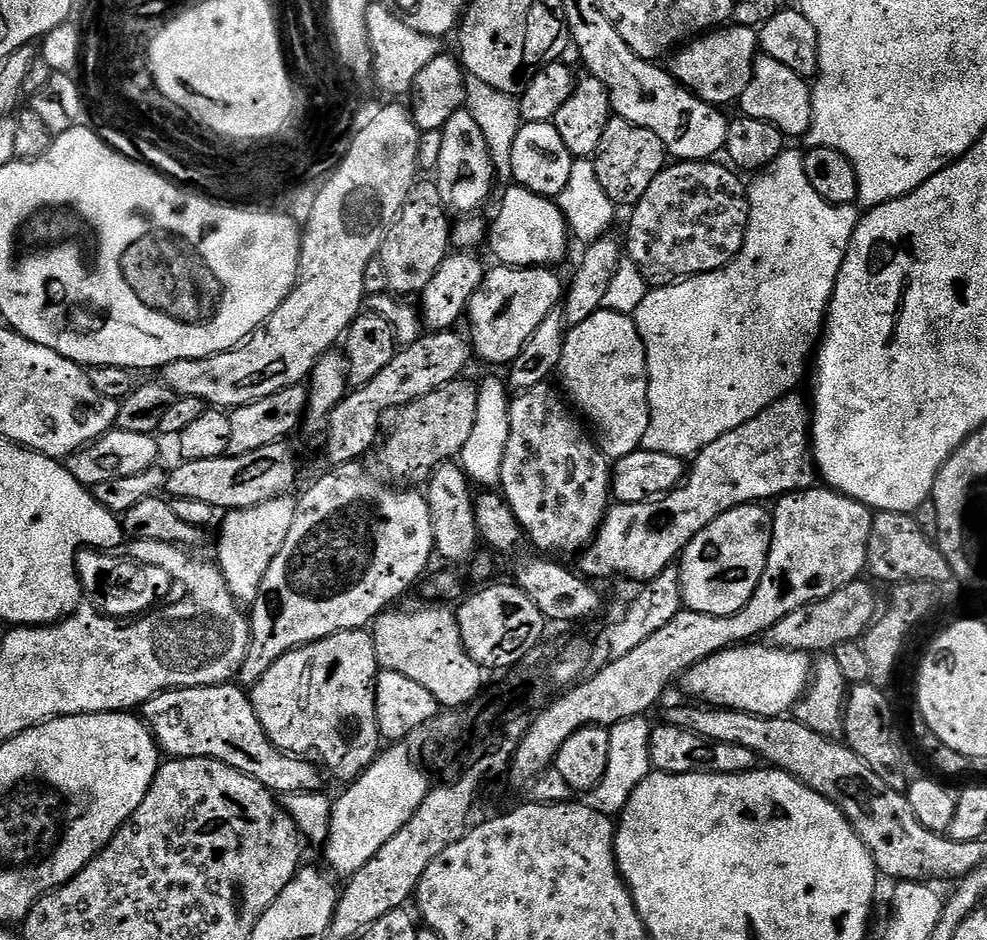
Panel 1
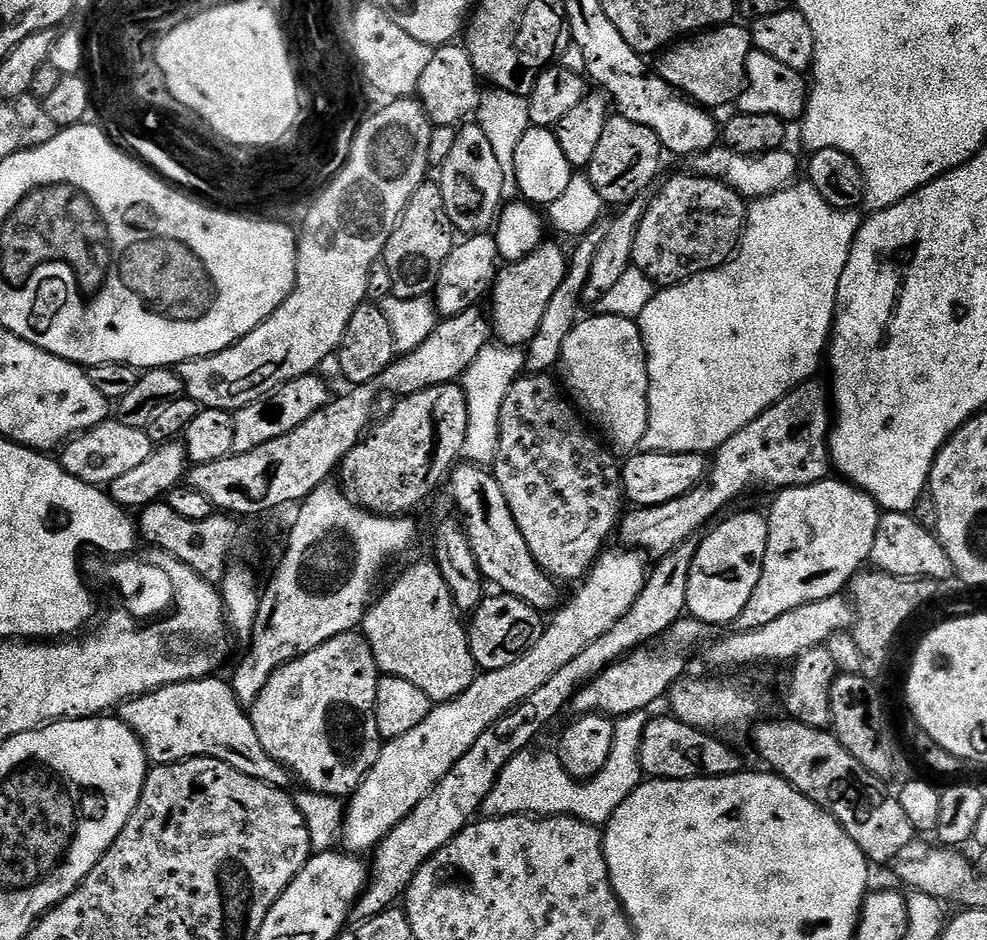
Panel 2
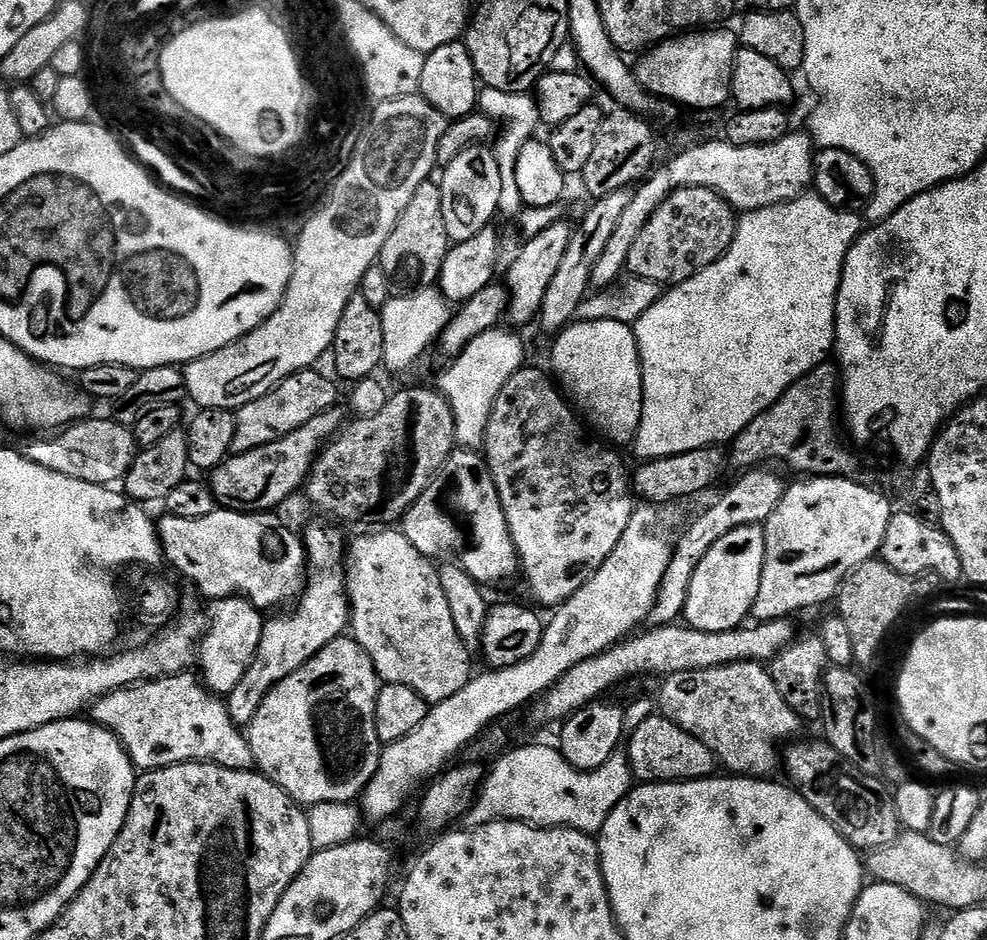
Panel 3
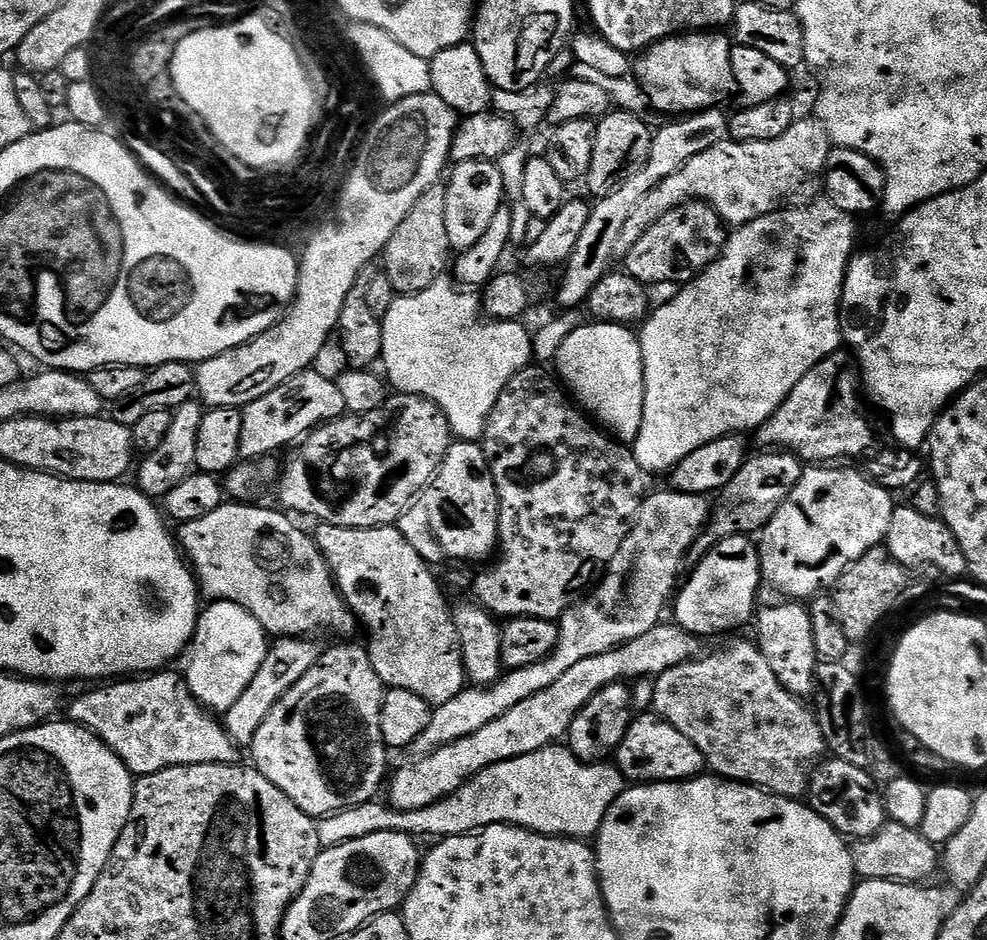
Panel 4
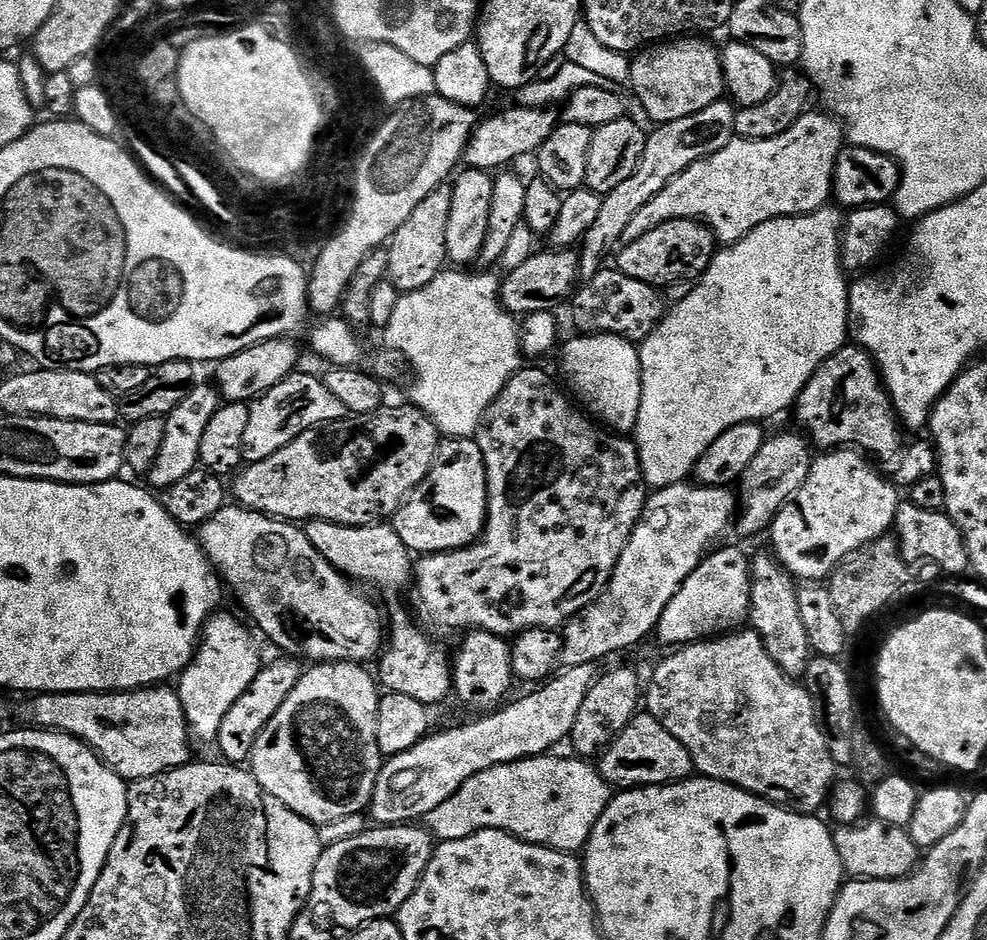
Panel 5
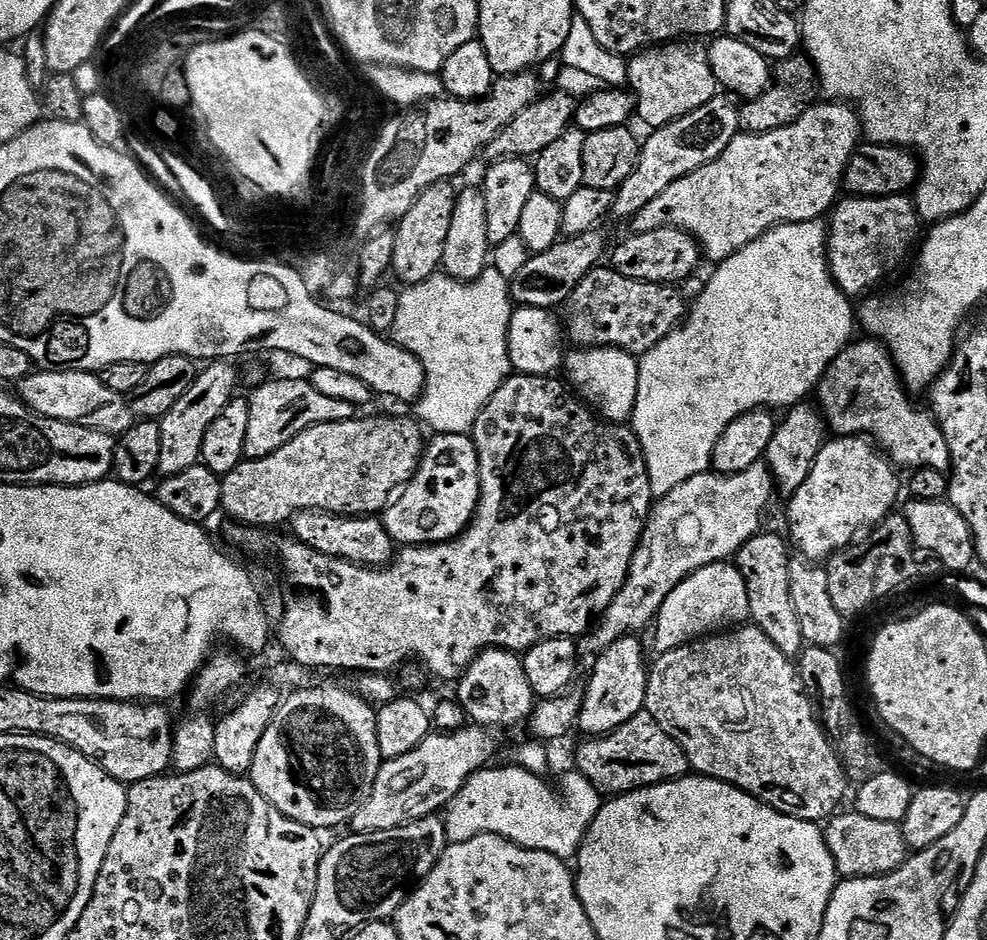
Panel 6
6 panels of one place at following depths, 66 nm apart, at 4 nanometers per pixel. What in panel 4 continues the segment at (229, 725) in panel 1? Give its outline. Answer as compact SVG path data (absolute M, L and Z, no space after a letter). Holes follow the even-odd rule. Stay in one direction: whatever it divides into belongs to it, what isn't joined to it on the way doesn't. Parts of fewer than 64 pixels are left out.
M161 670L151 674L141 675L139 678L120 678L115 682L105 683L103 686L96 686L93 692L88 692L85 696L80 696L68 708L67 719L71 723L80 725L81 728L88 728L95 736L101 740L104 745L110 749L114 754L118 754L118 758L128 767L129 772L133 777L139 778L142 776L149 776L150 774L158 774L167 768L173 768L179 764L234 764L241 759L241 749L232 739L226 734L223 723L213 713L209 712L204 705L198 703L196 699L190 694L188 683L185 682L183 675L179 671Z

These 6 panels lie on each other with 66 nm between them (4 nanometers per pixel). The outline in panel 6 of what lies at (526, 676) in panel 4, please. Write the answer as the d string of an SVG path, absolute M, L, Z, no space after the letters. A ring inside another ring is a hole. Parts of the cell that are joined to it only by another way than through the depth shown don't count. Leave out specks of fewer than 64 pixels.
M761 462L750 466L750 470L733 476L721 476L711 470L703 472L682 482L682 486L676 486L670 494L659 497L655 501L651 516L648 517L648 525L644 528L622 590L618 590L614 602L610 602L610 606L604 611L603 616L599 617L595 627L579 641L579 651L599 654L605 652L614 642L618 642L618 638L643 633L643 628L647 624L649 627L660 613L662 602L666 602L668 595L686 577L697 572L699 568L735 557L736 551L750 537L761 531L760 519L768 508L768 499L771 498L772 492L774 493L772 471L769 470L767 463Z

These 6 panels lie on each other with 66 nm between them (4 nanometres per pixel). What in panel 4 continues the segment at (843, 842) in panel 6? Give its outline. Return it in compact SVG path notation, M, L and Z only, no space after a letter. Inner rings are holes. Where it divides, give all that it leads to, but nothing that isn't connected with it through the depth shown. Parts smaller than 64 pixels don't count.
M893 822L885 823L878 834L855 841L852 848L852 865L860 880L897 880L900 884L928 882L938 872L937 845L926 842L917 829Z

